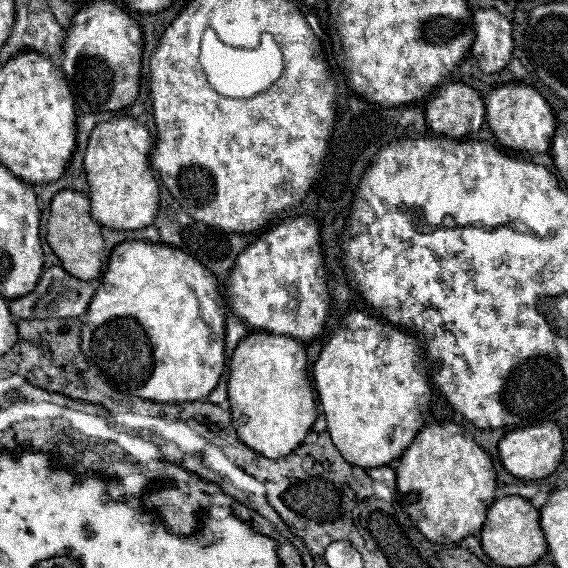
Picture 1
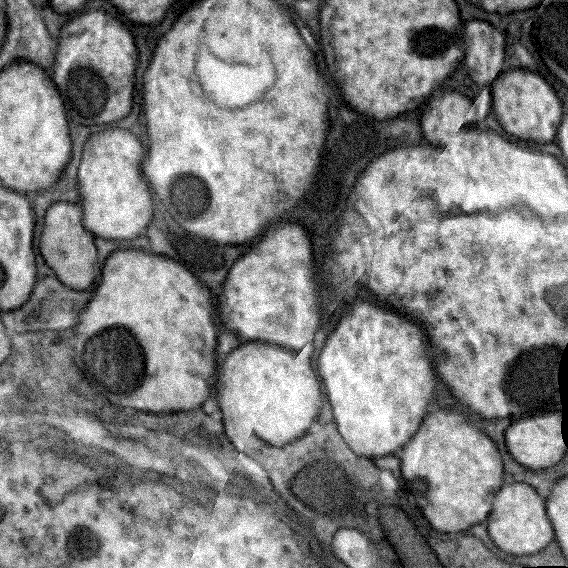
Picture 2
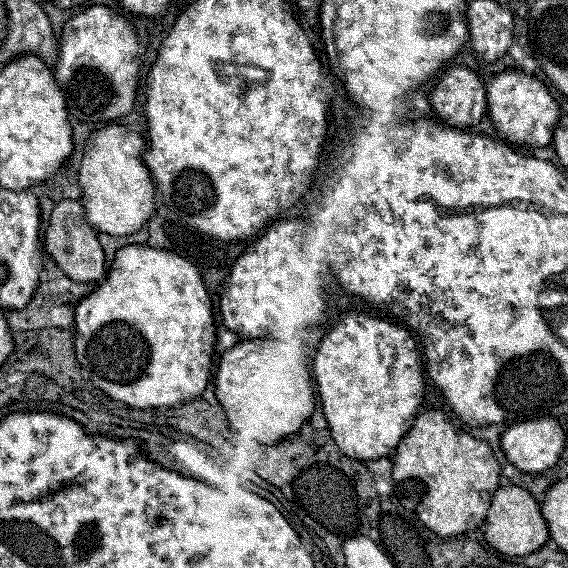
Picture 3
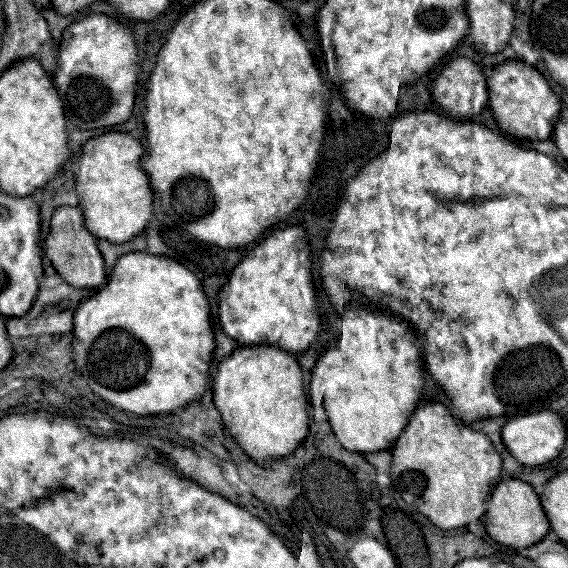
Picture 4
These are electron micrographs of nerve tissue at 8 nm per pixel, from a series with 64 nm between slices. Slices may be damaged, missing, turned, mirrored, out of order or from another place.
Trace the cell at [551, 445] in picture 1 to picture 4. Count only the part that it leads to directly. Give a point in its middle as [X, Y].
[536, 440]

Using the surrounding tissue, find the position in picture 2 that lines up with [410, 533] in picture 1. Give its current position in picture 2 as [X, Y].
[416, 521]

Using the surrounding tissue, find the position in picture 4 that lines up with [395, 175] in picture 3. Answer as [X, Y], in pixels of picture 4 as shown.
[396, 168]

